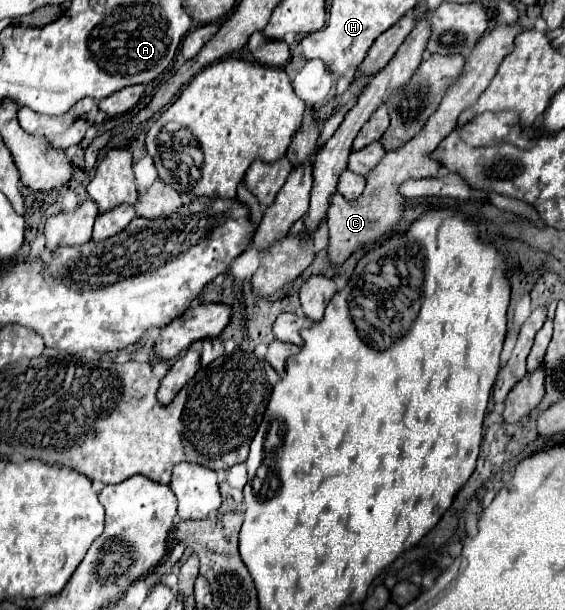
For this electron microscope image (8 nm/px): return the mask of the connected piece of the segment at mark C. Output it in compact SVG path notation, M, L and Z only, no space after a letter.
M520 24L494 26L490 32L486 32L482 36L482 40L478 42L478 46L472 48L470 54L466 56L466 64L464 64L464 72L462 72L460 80L450 86L450 90L446 92L446 96L444 96L440 108L436 110L436 114L426 122L426 126L412 140L408 140L400 148L388 150L384 154L384 158L368 174L364 194L360 198L352 200L352 202L346 200L340 192L332 194L330 208L328 208L328 214L326 214L326 224L330 228L328 256L334 264L342 264L360 246L380 244L382 240L386 240L394 232L394 224L400 222L400 216L406 208L404 198L398 194L398 186L408 178L432 178L434 174L438 174L440 164L430 160L428 156L456 128L456 120L458 120L460 112L464 108L472 106L478 100L478 96L488 88L488 84L494 78L500 62L512 52L514 38L520 32L522 32Z

